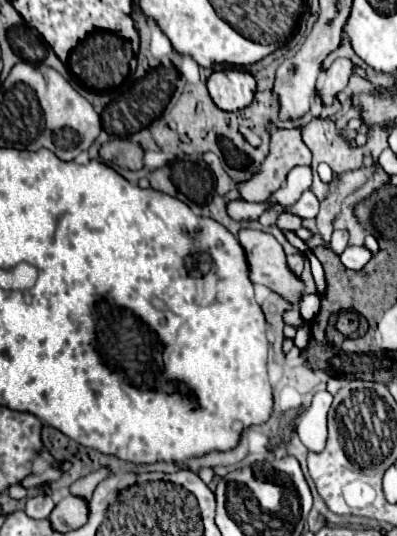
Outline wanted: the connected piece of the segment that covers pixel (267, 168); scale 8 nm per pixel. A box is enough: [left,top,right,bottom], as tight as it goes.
[261,129,309,201]

